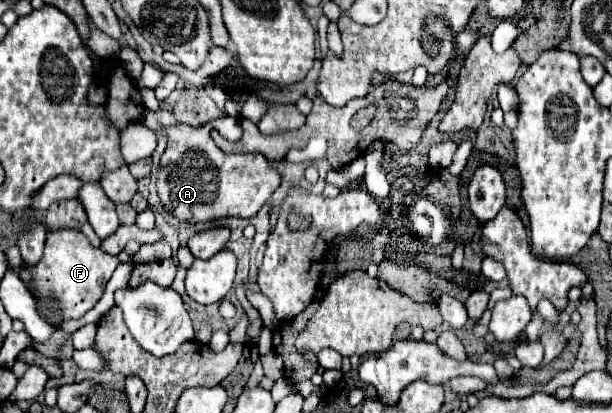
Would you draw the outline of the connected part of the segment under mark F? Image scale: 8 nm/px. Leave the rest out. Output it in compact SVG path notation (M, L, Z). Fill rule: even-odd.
M58 229L48 235L42 261L34 267L28 267L28 271L34 277L38 299L54 295L54 299L60 303L62 319L66 321L80 319L100 301L118 263L118 257L112 257L102 249L94 249L78 229Z

